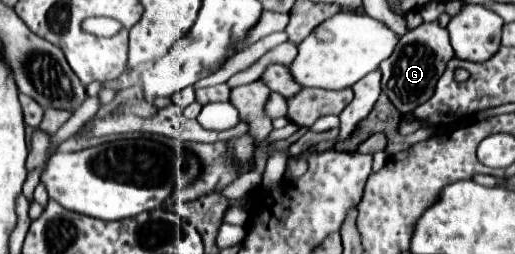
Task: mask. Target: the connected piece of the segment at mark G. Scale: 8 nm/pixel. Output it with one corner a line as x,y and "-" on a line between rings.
423,22
421,26
409,30
405,36
399,38
395,52
383,60
381,64
381,90
393,102
393,106
401,112
413,112
417,106
427,102
433,92
439,76
445,72
447,62
455,56
449,44
449,32
439,26
439,22

